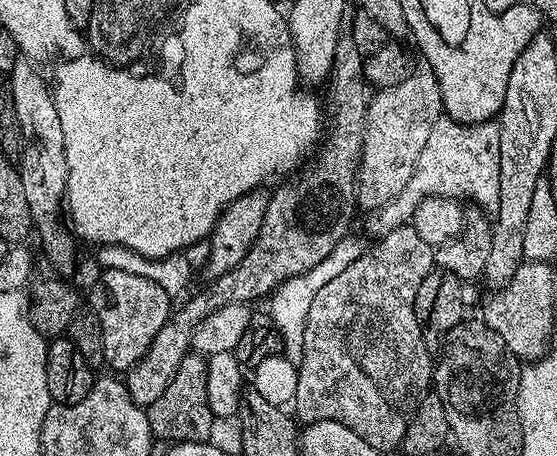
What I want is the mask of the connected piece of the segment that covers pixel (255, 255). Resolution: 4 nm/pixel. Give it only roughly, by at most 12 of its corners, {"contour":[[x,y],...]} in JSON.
{"contour":[[340,34],[315,164],[270,192],[229,273],[176,306],[125,382],[151,407],[195,327],[321,265],[352,230],[371,104]]}

